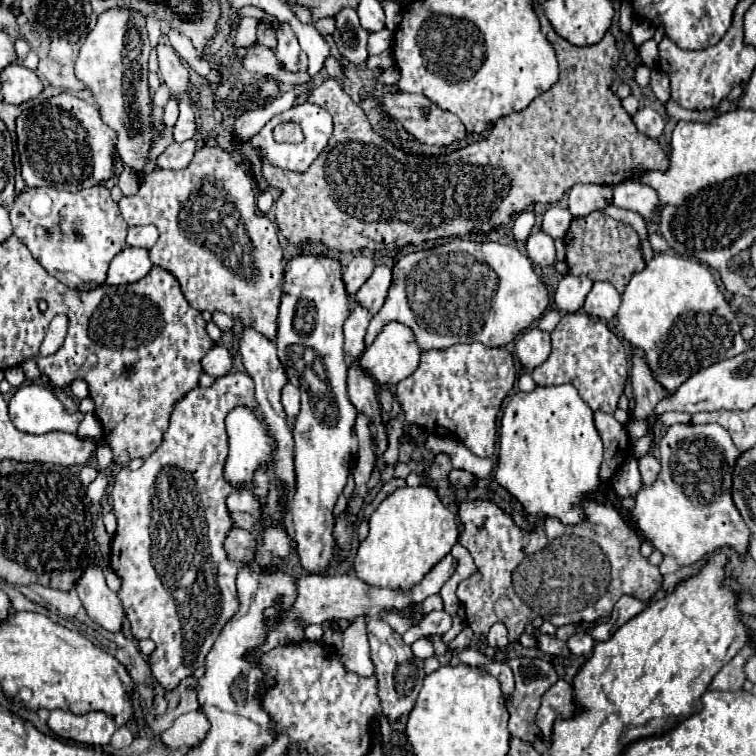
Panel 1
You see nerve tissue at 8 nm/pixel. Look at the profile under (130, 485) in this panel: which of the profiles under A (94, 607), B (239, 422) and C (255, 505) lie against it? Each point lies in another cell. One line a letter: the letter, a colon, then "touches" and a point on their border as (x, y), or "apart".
A: touches (122, 607)
B: touches (227, 441)
C: touches (226, 499)

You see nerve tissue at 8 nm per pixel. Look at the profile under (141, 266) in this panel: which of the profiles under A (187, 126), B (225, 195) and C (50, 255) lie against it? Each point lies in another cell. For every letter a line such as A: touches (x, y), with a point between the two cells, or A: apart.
A: apart
B: touches (150, 259)
C: touches (110, 263)

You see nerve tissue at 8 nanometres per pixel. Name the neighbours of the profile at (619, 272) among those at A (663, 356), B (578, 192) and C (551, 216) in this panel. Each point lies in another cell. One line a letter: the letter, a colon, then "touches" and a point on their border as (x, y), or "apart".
A: touches (631, 276)
B: touches (587, 214)
C: touches (568, 227)

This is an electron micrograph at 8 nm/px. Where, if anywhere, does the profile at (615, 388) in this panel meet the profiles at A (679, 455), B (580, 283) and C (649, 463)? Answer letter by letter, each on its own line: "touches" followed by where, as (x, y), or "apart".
A: apart
B: touches (571, 312)
C: apart

